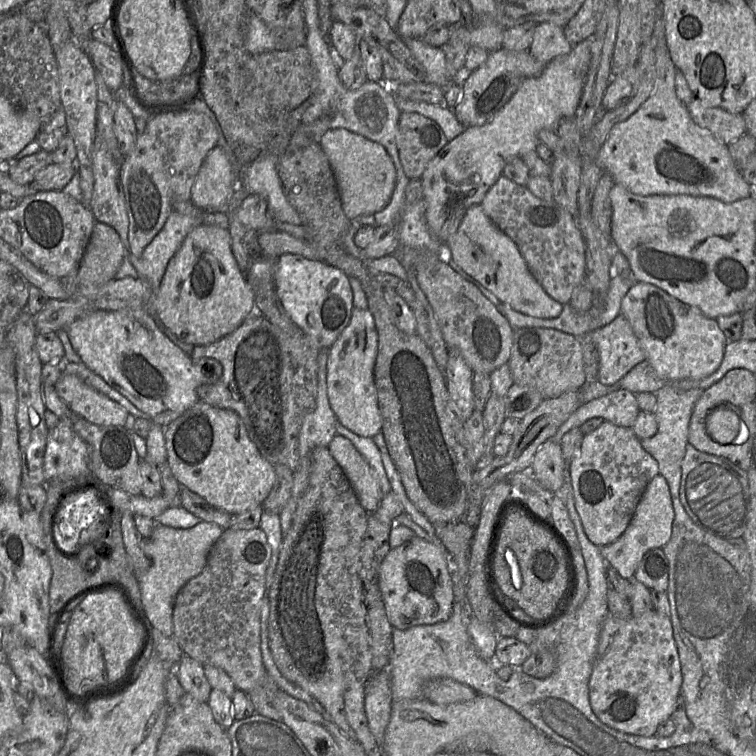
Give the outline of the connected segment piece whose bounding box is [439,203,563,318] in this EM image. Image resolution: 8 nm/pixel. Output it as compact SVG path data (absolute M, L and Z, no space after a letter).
M480 203L467 209L456 232L443 244L439 258L447 263L450 257L464 272L512 309L537 318L555 318L561 314L563 304L544 291L530 273L515 242L492 222Z

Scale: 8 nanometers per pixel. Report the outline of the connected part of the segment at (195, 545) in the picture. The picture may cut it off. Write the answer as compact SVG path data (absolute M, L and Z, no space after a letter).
M203 520L188 529L157 524L151 536L143 539L143 550L150 560L150 565L145 575L139 580L141 604L154 627L154 633L174 636L173 610L176 597L189 580L203 571L212 546L224 530L215 523Z

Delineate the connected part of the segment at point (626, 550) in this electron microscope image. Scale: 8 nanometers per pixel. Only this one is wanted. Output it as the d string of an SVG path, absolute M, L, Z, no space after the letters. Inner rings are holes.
M659 473L646 487L623 535L612 544L601 547L608 566L616 569L622 577L633 579L644 555L651 549L663 548L670 540L674 517L675 512L668 482Z

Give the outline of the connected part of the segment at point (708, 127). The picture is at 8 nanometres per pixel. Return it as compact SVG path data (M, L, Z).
M694 98L687 108L691 118L700 128L727 145L747 134L742 113L734 114L723 108L710 107L697 98Z

